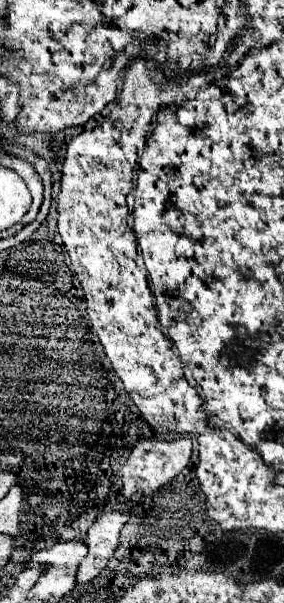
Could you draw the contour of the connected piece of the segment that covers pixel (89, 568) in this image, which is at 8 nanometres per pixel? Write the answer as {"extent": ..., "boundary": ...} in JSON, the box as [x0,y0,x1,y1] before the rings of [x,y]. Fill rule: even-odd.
{"extent":[76,513,128,585],"boundary":[[[104,513],[88,529],[88,535],[84,537],[84,543],[88,547],[88,555],[78,565],[76,585],[88,583],[104,569],[108,559],[114,555],[120,529],[124,527],[126,521],[128,521],[128,513]]]}

